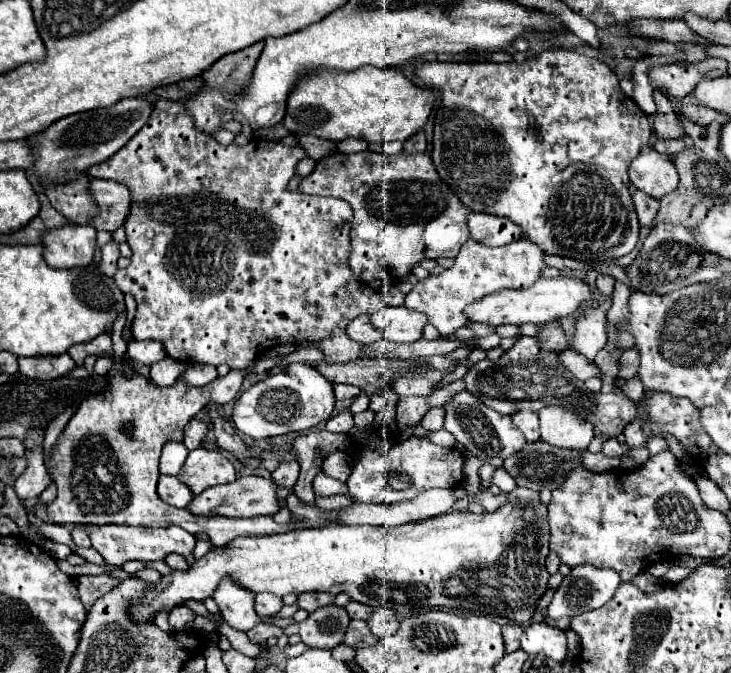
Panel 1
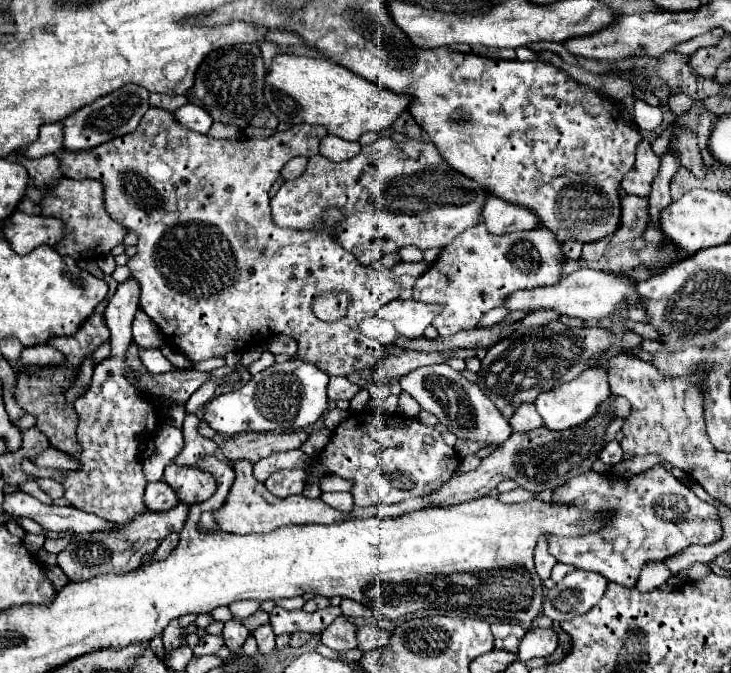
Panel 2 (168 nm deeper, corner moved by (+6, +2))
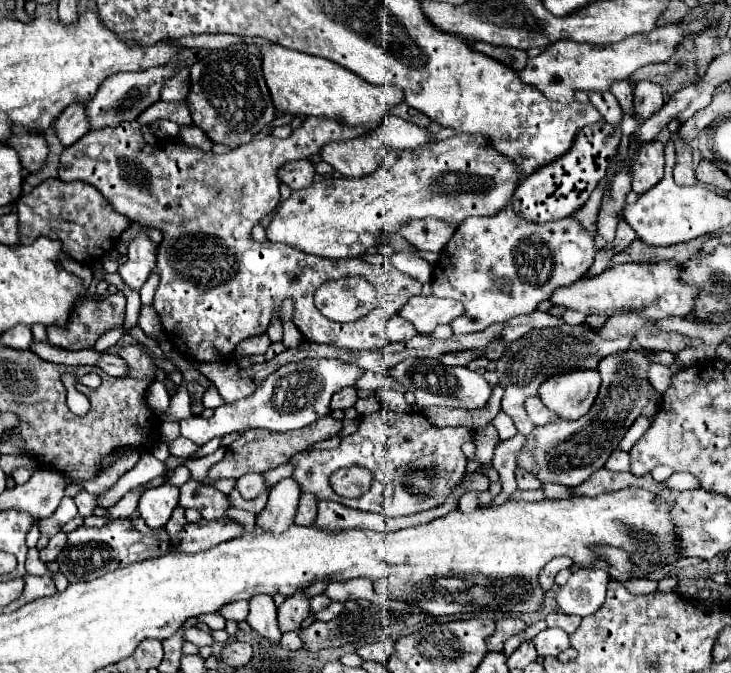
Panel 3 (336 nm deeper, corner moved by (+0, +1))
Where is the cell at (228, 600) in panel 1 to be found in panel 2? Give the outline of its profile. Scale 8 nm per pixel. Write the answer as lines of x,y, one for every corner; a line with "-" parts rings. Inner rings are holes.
232,618
228,622
224,622
224,632
222,632
222,638
226,642
226,646
232,650
232,652
238,652
244,644
244,640
248,638
248,628
242,624
242,620
238,618

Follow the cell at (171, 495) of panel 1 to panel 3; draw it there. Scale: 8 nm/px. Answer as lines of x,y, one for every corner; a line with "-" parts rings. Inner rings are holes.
164,483
142,493
138,501
138,513
150,529
160,529
168,523
174,507
178,505
178,493
180,489
172,483

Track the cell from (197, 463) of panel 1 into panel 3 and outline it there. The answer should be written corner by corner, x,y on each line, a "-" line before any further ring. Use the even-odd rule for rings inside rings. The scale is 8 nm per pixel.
192,479
180,487
180,505
184,509
198,509
202,517
210,521
224,519
226,511
230,509
228,495
220,493
216,487
204,487

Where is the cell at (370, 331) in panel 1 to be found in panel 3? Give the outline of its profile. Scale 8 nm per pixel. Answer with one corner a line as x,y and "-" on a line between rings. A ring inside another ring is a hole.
392,317
386,323
386,331
388,331
388,341
396,343
396,341
408,341
412,339
418,331
414,329
414,325
402,317

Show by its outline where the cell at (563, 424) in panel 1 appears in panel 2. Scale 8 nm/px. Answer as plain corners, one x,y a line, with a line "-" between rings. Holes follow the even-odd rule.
584,370
576,380
572,380
570,384
562,384
560,388
556,388
556,392
544,392
544,396
538,396
534,406
538,410
538,414
542,416
544,420
544,426
552,432
560,432
560,430
568,430
568,428
574,428
574,426
580,426
584,422
588,422
598,404
602,400
608,398
608,380
604,376
604,372
590,372
590,370
-
548,400
552,404
554,410
560,410
560,412
548,412

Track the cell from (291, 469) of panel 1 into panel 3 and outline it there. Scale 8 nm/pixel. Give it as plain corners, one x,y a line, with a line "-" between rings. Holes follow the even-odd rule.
292,477
282,479
270,491
268,505
256,517
256,525
264,531
270,531
270,533
284,533
288,527
294,525
298,499
300,499
298,483

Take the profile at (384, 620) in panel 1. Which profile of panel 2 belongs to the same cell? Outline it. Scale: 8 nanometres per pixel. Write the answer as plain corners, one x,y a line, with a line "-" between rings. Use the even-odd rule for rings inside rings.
366,624
366,626
360,626
358,630
358,648
360,650
374,650
374,648
380,648
384,644
388,644
390,640
390,632
374,626
374,624

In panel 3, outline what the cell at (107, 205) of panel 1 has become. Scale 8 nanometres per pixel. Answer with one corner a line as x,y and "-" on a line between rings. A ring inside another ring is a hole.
46,179
18,199
16,211
20,243
32,243
40,235
60,239
60,243
64,245
62,249
70,253
70,257
86,265
100,259
100,251
104,253
108,249
106,243
116,241
122,235
122,231
130,225
130,221
124,215
118,215
112,209
112,205
96,187
82,181
64,183
60,179

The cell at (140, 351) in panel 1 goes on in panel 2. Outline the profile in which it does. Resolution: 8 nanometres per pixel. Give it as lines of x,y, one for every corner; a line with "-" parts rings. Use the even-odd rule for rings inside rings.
140,310
136,312
132,330
134,330
134,344
138,348
162,348
164,336
156,328
156,324
152,324
152,320
148,320
148,316
144,316
144,312
140,312

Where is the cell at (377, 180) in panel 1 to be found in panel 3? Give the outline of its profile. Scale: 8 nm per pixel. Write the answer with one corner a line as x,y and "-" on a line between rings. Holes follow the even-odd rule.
458,133
452,139
436,141
434,145
426,145
426,149
406,149
406,151
390,151
378,169
366,177
356,179
322,179
312,183
302,191
294,191
288,201
284,201
270,225
266,227
266,237
272,243
284,243
308,255
318,255
324,259
342,259
342,257
358,257
378,247
380,231
398,233
398,229
410,219
422,217
438,217
450,221
454,227
460,225
466,217
482,217
494,215
502,211
518,187
522,173
516,163
498,153
490,139
480,133

